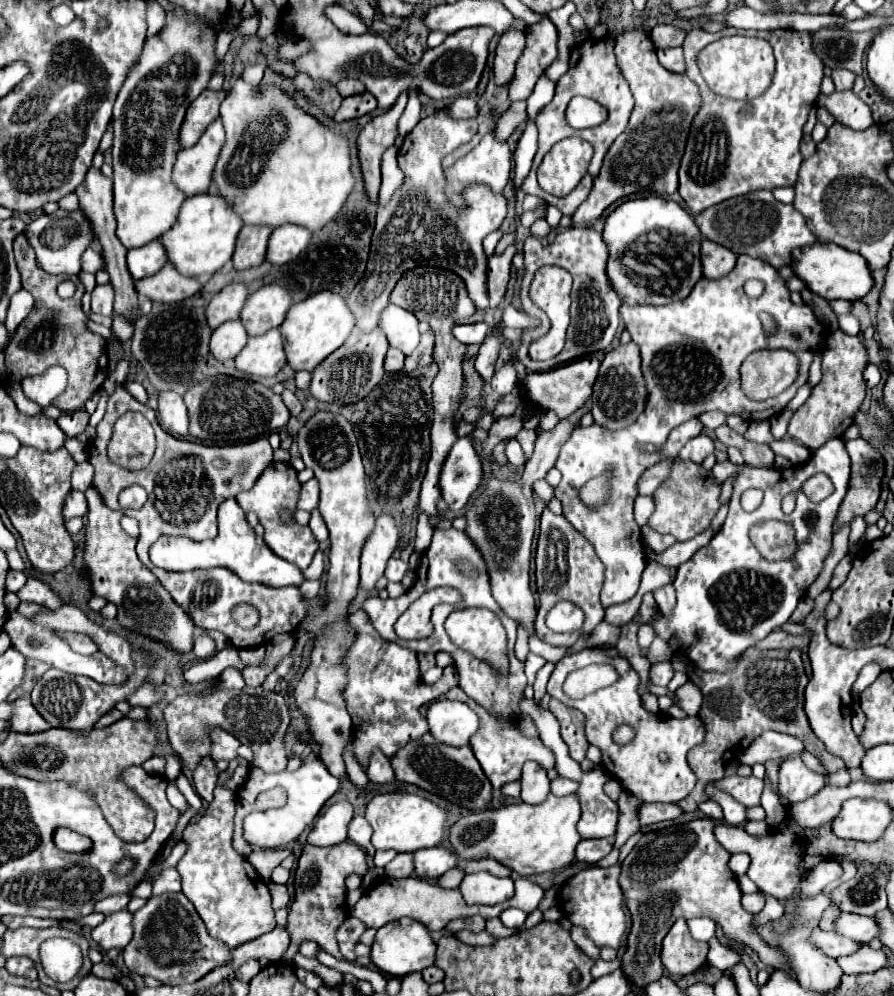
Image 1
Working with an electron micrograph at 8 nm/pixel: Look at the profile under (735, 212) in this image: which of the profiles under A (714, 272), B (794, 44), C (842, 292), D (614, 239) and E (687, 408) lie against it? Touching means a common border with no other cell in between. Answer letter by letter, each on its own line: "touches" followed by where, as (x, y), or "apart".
A: touches (721, 244)
B: touches (733, 197)
C: touches (792, 256)
D: touches (698, 226)
E: touches (760, 259)

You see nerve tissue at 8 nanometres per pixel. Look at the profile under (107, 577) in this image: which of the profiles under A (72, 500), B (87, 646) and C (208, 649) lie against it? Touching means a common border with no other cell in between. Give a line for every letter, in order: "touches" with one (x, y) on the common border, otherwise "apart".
A: touches (86, 503)
B: apart
C: touches (193, 641)

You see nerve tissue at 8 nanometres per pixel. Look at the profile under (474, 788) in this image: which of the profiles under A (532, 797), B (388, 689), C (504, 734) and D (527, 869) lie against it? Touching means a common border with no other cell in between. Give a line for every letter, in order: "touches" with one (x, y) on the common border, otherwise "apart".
A: apart
B: touches (408, 742)
C: touches (481, 767)
D: touches (478, 811)

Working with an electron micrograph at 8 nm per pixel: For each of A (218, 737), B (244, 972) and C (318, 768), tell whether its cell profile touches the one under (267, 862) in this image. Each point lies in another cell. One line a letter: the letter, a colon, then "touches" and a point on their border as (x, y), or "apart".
A: apart
B: apart
C: touches (271, 848)

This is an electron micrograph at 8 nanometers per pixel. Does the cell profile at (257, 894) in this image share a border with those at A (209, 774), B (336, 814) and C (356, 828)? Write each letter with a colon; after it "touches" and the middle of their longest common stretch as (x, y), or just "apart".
A: touches (213, 794)
B: apart
C: apart

